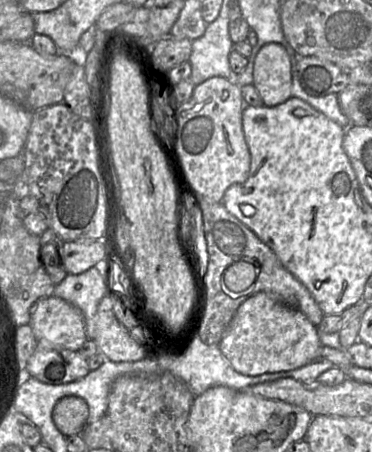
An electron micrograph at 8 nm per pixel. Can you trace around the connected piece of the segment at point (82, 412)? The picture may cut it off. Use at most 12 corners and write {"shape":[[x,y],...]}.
{"shape":[[77,396],[59,399],[52,412],[64,436],[81,435],[89,408]]}

